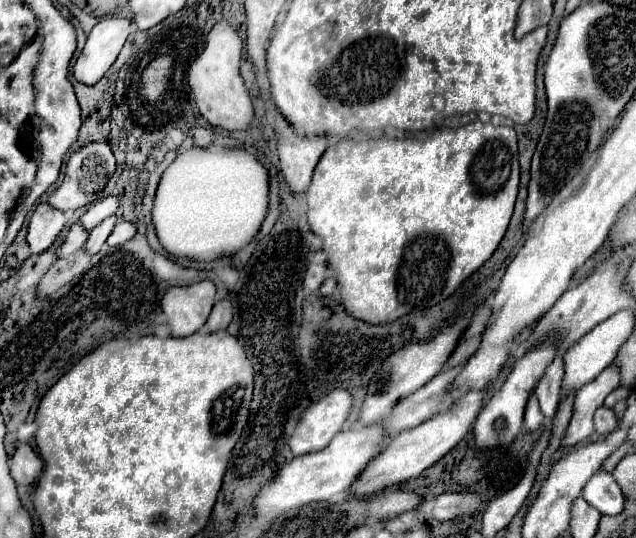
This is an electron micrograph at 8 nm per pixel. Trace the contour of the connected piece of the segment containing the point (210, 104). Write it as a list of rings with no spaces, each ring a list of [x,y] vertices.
[[[222,19],[212,27],[204,47],[188,67],[188,85],[200,115],[210,125],[226,131],[244,131],[254,121],[252,97],[248,97],[248,89],[240,75],[240,49],[242,45],[238,47],[238,31],[226,19]]]

